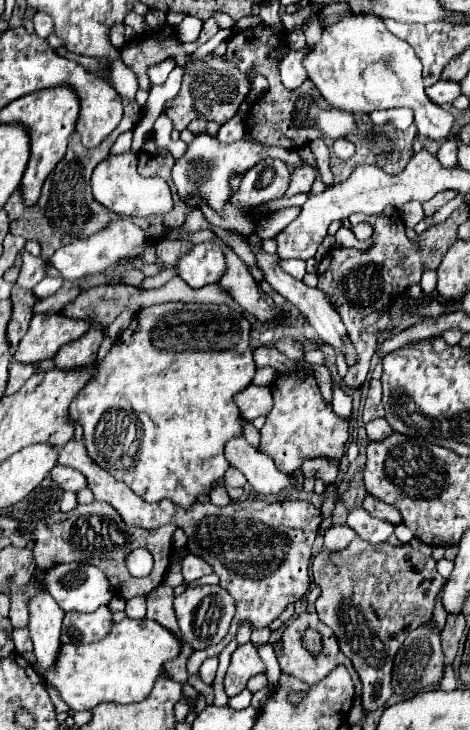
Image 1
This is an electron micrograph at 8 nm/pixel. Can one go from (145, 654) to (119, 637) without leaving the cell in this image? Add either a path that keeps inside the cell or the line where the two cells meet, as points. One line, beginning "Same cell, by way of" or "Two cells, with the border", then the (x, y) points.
Same cell, by way of (137, 641)

